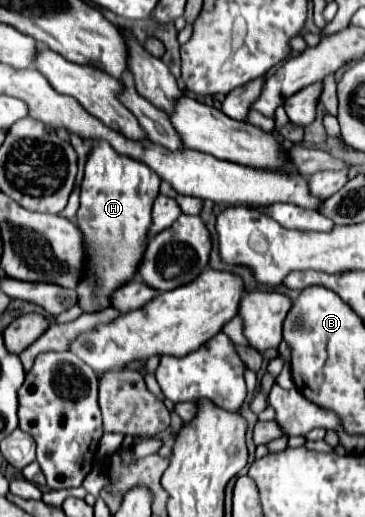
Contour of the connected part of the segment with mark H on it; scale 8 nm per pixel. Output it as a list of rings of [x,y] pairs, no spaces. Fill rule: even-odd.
[[[95,141],[95,145],[91,147],[85,163],[85,177],[81,183],[81,207],[75,217],[77,227],[85,231],[83,235],[89,253],[89,267],[83,275],[83,281],[77,287],[83,311],[99,311],[103,307],[109,307],[109,295],[117,289],[117,285],[123,285],[135,277],[137,265],[145,251],[145,239],[147,239],[145,235],[149,233],[151,225],[151,205],[159,195],[159,183],[161,179],[155,171],[149,171],[149,167],[145,167],[145,163],[137,159],[117,153],[107,141]]]

